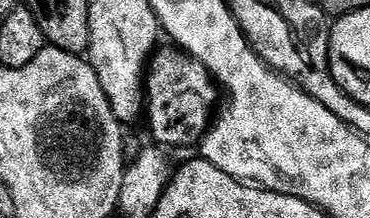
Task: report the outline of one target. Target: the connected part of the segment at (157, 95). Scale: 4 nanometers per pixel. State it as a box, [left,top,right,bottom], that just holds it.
[143,47,219,149]

